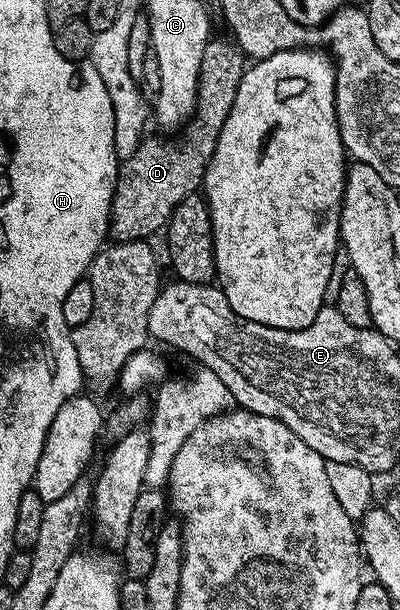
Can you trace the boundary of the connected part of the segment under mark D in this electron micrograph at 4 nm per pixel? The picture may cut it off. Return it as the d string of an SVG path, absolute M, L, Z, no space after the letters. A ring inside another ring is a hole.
M218 37L211 38L210 44L204 49L204 57L200 61L200 81L198 82L198 104L194 106L194 117L186 124L184 130L181 132L179 143L161 143L158 139L147 138L138 148L136 153L132 153L132 157L128 157L119 166L118 180L114 186L114 200L110 206L110 229L109 234L112 236L114 243L137 243L139 241L149 240L149 235L154 235L163 230L166 224L170 221L170 214L176 209L176 205L180 205L180 201L184 201L184 197L195 194L203 186L206 178L206 170L212 161L212 153L216 153L216 141L220 141L220 129L224 129L224 121L228 121L228 113L232 113L232 105L236 101L236 89L240 85L242 75L245 73L248 66L247 56L242 54L241 49L238 48L237 43L231 41L229 38L218 39Z

